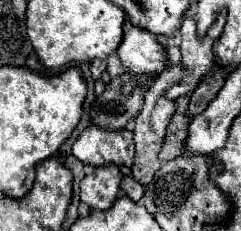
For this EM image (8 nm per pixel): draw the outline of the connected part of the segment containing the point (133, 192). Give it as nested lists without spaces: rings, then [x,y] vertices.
[[[125,176],[125,178],[121,180],[121,194],[125,194],[125,196],[129,196],[131,200],[139,202],[139,200],[143,198],[143,186],[141,186],[133,176]]]

